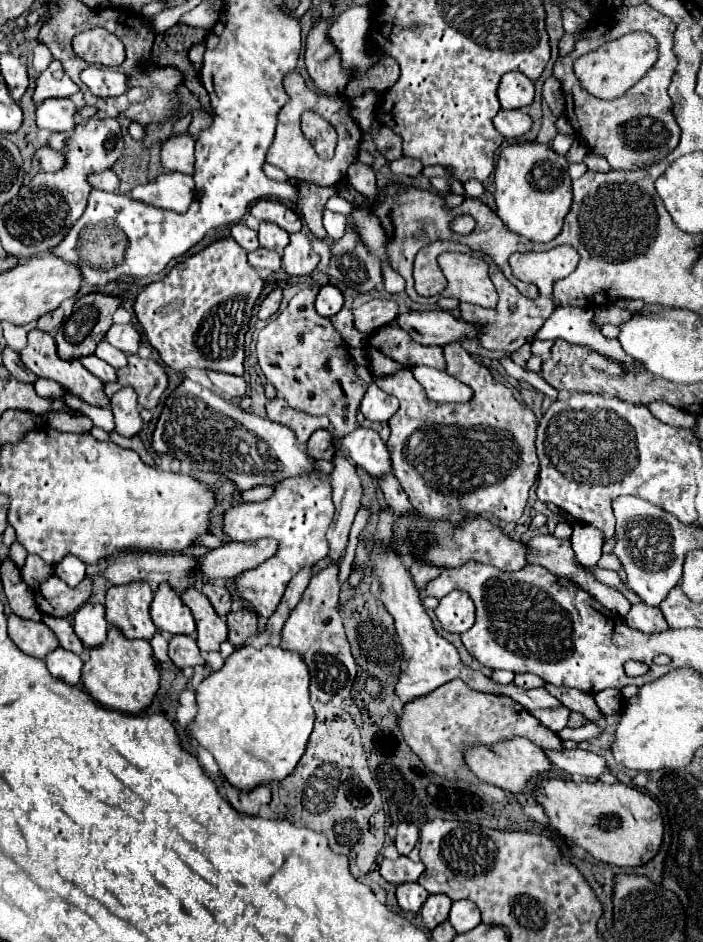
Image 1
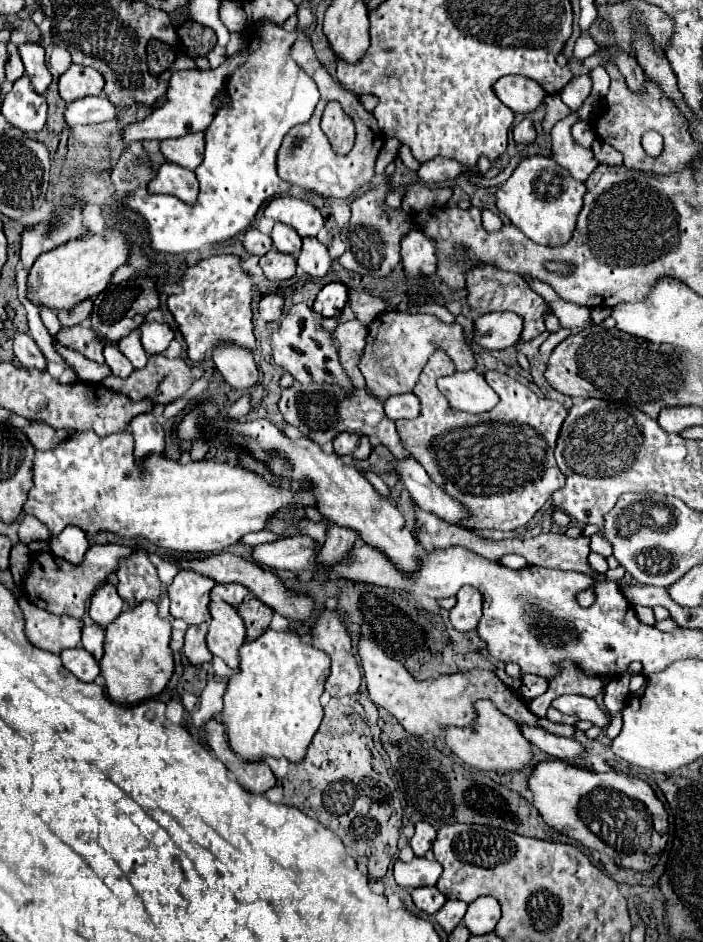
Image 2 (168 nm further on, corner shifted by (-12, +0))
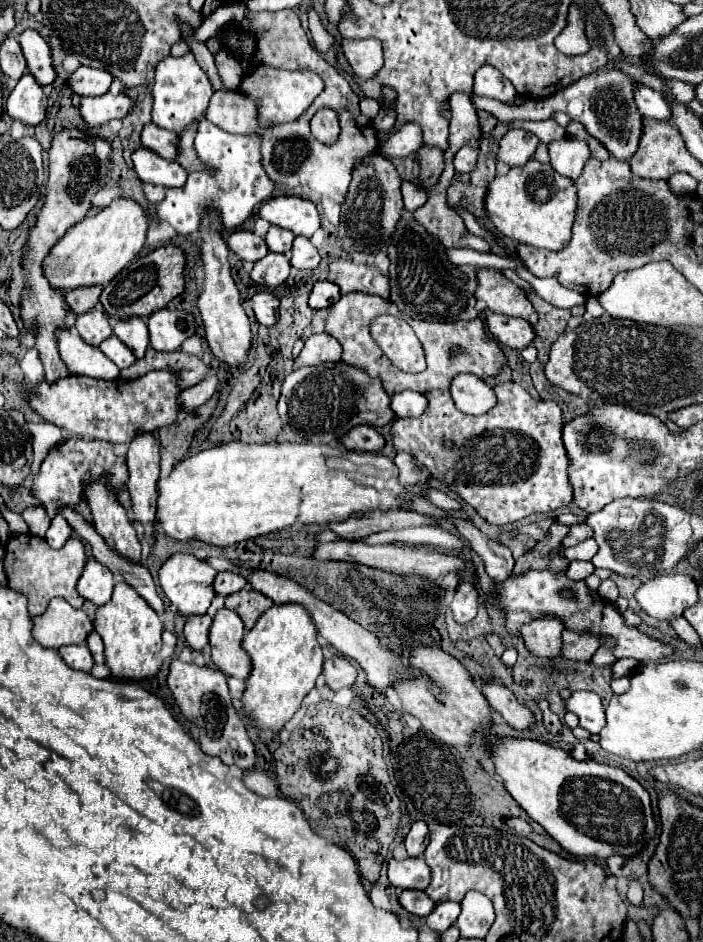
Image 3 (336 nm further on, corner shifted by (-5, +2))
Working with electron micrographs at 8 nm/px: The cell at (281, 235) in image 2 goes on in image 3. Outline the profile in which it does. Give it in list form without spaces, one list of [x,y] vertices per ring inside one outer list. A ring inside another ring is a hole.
[[[271,226],[267,236],[265,236],[265,242],[267,242],[271,252],[281,252],[281,254],[287,254],[287,256],[291,252],[293,240],[295,240],[295,234],[281,228],[281,226]]]

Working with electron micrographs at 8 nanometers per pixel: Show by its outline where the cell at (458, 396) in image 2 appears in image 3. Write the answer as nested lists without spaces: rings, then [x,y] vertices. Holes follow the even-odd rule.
[[[457,374],[449,384],[449,394],[463,414],[481,416],[495,406],[495,392],[485,380],[473,374]]]

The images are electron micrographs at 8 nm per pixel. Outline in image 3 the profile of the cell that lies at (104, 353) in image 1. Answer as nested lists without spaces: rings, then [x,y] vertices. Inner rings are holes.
[[[133,318],[133,320],[119,320],[113,328],[113,334],[129,346],[135,358],[143,358],[147,350],[147,324],[143,318]]]

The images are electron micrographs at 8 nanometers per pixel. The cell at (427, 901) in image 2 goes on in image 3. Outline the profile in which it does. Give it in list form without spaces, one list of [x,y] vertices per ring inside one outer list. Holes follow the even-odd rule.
[[[403,890],[399,896],[401,906],[415,916],[429,916],[435,902],[423,890]]]

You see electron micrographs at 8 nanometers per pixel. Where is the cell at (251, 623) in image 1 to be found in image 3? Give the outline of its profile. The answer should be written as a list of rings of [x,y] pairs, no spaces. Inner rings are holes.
[[[245,588],[245,590],[237,592],[235,596],[225,598],[225,606],[229,610],[235,610],[241,616],[245,630],[251,630],[255,626],[255,622],[259,620],[259,616],[273,606],[273,602],[267,596],[263,596],[261,592]]]

